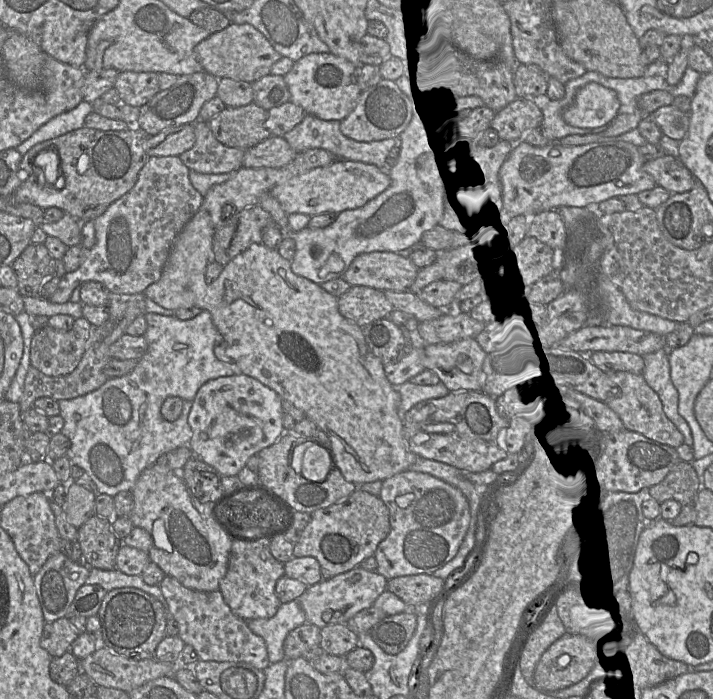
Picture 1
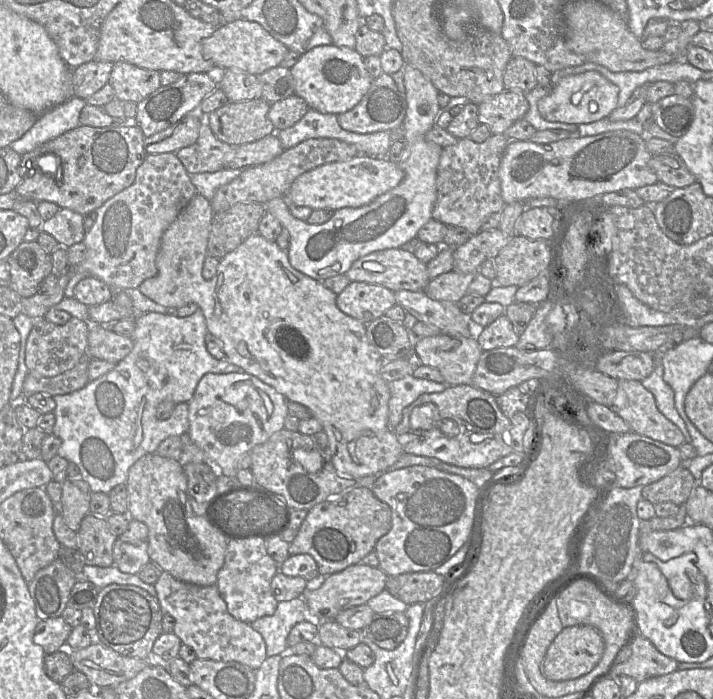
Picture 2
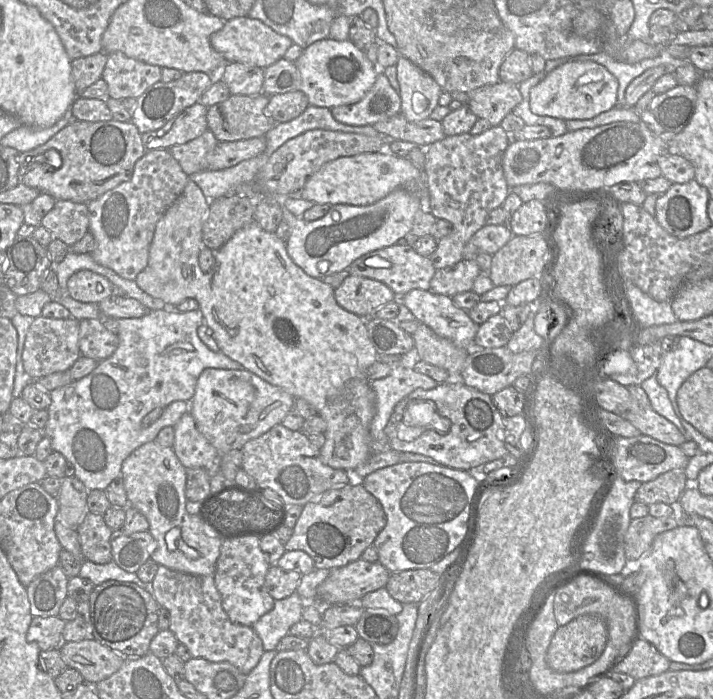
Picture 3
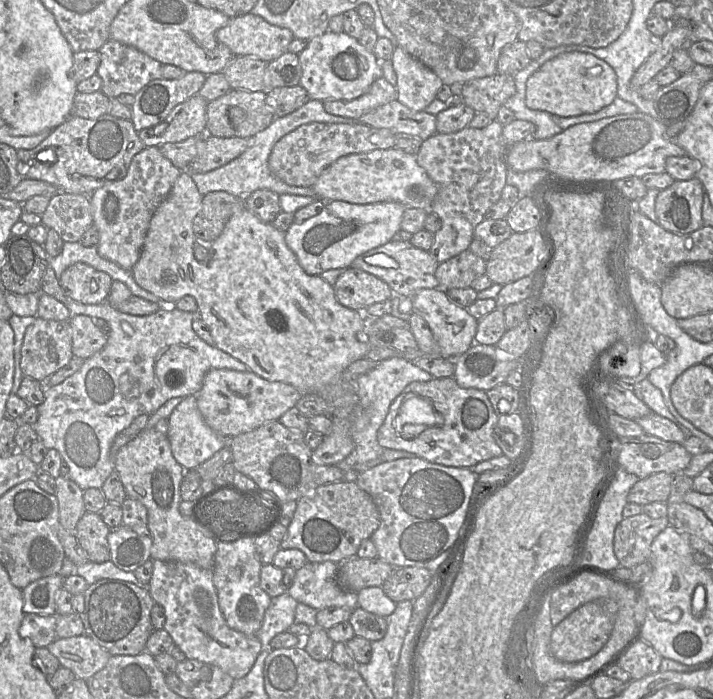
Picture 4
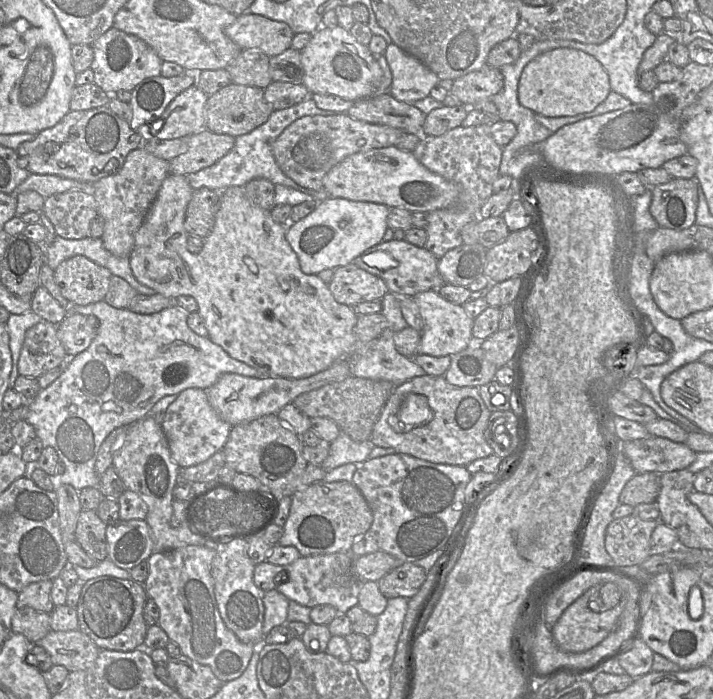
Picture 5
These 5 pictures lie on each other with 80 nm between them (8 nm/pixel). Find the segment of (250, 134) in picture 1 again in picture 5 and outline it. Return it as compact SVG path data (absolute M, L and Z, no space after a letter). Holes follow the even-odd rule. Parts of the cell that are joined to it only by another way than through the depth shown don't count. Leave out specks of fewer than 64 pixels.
M230 83L209 96L206 104L206 128L215 134L238 137L265 123L272 111L272 107L264 98L264 89Z

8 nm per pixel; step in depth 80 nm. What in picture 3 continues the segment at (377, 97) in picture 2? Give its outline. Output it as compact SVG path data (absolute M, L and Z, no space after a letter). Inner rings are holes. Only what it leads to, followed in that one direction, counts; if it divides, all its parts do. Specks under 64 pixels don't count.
M381 71L360 101L336 106L330 111L340 123L352 126L373 125L401 113L401 98Z

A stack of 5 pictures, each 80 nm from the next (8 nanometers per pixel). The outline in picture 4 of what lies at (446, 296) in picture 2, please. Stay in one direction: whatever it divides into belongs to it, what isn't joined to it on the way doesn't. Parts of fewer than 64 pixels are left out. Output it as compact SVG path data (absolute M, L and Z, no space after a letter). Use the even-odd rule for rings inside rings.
M469 249L440 263L436 269L435 276L440 289L445 291L453 288L468 288L478 277L486 273L486 261L475 255Z

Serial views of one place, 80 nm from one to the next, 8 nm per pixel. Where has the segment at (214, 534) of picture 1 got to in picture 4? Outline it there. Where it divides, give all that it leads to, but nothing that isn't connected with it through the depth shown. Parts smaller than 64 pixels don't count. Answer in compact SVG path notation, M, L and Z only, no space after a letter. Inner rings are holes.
M144 429L118 450L114 463L127 496L140 501L147 509L147 527L152 536L150 558L192 563L213 571L217 540L220 539L193 517L181 515L180 486L185 469L173 457L167 435L156 429Z

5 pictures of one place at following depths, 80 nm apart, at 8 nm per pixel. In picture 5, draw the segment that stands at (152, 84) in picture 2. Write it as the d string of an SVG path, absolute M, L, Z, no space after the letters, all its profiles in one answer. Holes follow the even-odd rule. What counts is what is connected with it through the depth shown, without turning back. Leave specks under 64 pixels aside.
M111 27L91 46L94 58L90 69L94 73L94 84L109 95L121 90L133 91L145 79L161 75L163 60L135 35Z

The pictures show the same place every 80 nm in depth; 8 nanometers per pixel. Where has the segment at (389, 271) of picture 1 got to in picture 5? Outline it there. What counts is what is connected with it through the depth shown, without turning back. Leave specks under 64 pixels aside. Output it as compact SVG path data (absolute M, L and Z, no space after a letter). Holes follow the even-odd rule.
M405 240L383 241L353 260L353 263L380 277L393 294L413 297L419 293L437 290L444 281L438 271L438 258L426 248L417 247Z

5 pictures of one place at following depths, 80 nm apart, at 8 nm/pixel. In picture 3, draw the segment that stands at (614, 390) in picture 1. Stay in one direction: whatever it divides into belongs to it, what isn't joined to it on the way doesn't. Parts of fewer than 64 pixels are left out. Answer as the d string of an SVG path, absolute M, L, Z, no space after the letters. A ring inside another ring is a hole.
M630 385L627 389L632 396L632 405L631 409L621 417L627 419L641 434L662 443L681 446L686 441L672 422L652 408L646 392L640 385Z

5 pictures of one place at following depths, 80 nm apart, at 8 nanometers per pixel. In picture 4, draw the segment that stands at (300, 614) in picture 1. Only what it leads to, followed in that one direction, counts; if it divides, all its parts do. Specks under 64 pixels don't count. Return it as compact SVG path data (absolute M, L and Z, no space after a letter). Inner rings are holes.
M287 592L271 598L262 625L256 633L256 637L262 644L262 649L268 649L274 636L288 631L289 627L295 623L297 604L298 601Z

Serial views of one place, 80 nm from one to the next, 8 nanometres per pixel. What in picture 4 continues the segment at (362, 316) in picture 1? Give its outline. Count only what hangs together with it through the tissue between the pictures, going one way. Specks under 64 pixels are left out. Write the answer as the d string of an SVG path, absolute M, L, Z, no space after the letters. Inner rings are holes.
M348 267L333 285L337 301L350 309L364 312L372 304L390 300L393 291L386 282L363 270Z

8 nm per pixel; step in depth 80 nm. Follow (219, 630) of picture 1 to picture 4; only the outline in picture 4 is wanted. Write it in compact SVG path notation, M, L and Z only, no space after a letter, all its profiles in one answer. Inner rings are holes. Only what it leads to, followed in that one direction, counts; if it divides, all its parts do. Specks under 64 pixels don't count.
M153 560L148 591L165 613L163 626L187 659L195 659L219 667L235 680L244 677L253 667L262 650L256 636L248 636L227 625L219 608L213 571L192 563Z

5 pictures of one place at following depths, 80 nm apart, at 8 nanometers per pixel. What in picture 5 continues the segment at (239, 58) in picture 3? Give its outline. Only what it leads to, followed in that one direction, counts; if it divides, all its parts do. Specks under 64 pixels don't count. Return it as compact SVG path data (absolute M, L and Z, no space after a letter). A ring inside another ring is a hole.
M249 12L238 16L224 32L242 50L259 50L269 57L291 47L295 35L287 23Z

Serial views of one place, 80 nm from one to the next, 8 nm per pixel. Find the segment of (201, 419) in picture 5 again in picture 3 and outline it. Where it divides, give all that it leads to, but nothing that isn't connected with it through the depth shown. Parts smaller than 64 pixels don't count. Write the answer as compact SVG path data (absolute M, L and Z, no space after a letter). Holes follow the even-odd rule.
M190 412L185 413L178 422L173 426L174 428L174 444L173 450L182 463L188 468L205 468L210 472L215 471L215 466L219 464L219 454L216 448L199 432L195 420Z

